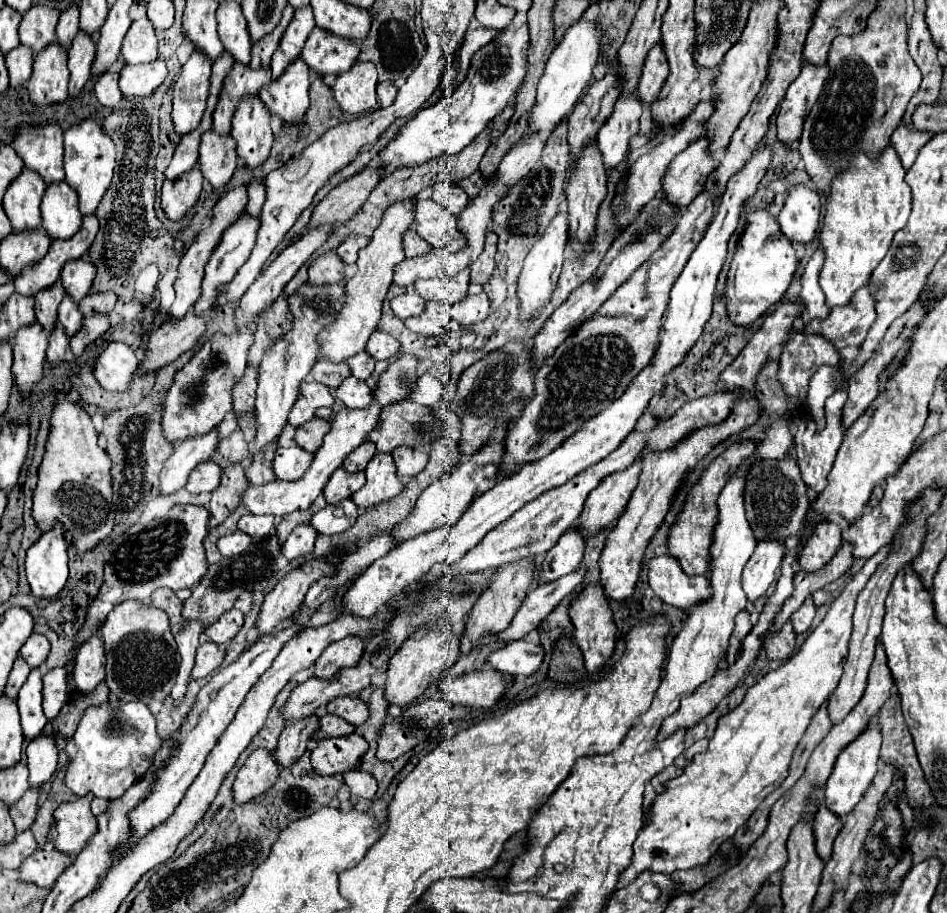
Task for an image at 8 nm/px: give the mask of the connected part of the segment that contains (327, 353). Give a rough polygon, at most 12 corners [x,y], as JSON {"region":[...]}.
{"region":[[391,205],[359,251],[321,357],[365,351],[377,329],[413,205]]}

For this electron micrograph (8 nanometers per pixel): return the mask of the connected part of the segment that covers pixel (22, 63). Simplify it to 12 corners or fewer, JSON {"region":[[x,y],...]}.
{"region":[[23,43],[7,53],[5,65],[13,87],[29,81],[31,49]]}

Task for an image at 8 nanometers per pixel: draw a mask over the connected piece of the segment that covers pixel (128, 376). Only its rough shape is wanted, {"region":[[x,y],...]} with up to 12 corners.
{"region":[[111,341],[93,373],[103,389],[127,391],[139,359],[129,345]]}

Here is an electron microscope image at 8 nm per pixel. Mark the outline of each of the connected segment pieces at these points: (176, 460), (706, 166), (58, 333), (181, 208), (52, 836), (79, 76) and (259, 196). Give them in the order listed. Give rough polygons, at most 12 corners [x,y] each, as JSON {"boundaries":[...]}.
{"boundaries":[[[217,429],[185,439],[159,475],[159,493],[173,495],[187,475],[211,459]],[[707,139],[691,143],[661,179],[665,199],[687,207],[703,191],[717,157]],[[63,327],[49,335],[47,359],[51,363],[73,359]],[[199,167],[163,185],[161,207],[181,219],[201,193]],[[93,795],[61,803],[49,841],[77,855],[97,831]],[[79,31],[69,47],[69,95],[91,77],[97,43]],[[265,181],[249,187],[247,211],[259,211],[265,201]]]}

